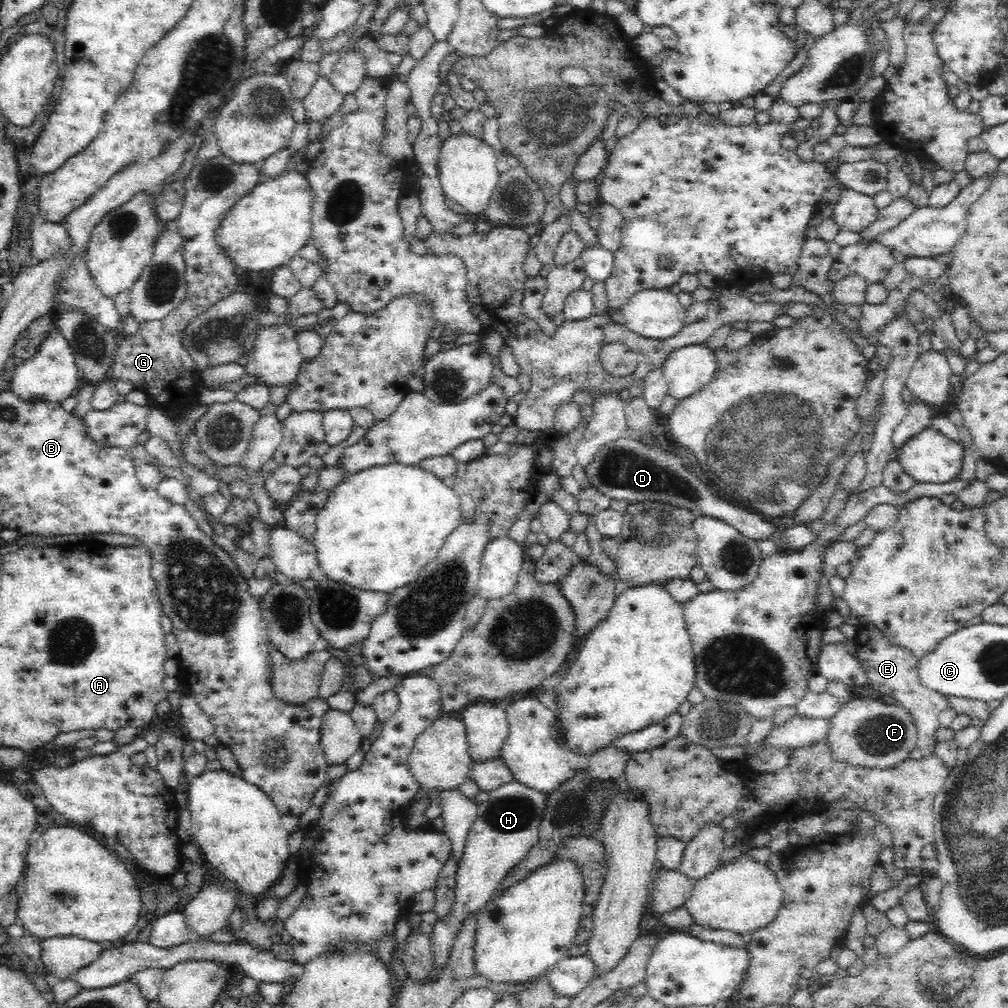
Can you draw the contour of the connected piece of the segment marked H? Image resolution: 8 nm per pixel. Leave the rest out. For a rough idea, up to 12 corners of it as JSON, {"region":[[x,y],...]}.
{"region":[[514,779],[477,808],[452,918],[434,924],[436,974],[459,922],[538,842],[546,793]]}

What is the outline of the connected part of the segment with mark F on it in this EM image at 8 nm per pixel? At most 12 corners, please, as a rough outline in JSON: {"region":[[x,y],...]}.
{"region":[[851,698],[828,740],[838,759],[889,767],[917,748],[912,711]]}

